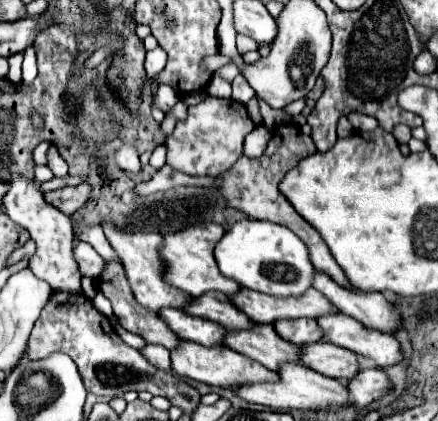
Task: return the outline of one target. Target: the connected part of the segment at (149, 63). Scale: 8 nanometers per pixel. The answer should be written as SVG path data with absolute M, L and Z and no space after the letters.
M156 47L154 51L148 51L146 53L146 63L144 63L144 67L146 67L146 75L148 75L148 81L150 81L150 89L152 89L152 95L156 93L156 83L154 83L154 77L166 67L166 53L160 49L160 47Z

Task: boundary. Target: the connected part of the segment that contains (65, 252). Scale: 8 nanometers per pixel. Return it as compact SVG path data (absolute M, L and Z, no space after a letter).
M12 175L12 183L10 183L10 191L4 195L4 213L18 225L22 225L30 237L36 241L36 253L30 259L30 269L34 271L36 277L44 279L54 291L60 293L74 293L80 295L82 293L82 273L78 269L78 263L74 259L74 233L72 233L72 221L56 211L54 207L48 207L44 203L44 197L38 189L36 183L20 177L20 175Z

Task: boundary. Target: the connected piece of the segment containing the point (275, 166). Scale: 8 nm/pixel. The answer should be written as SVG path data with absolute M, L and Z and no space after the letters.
M282 125L282 137L278 137L278 135L272 137L272 141L268 143L268 149L264 151L264 155L260 159L244 159L244 157L240 157L234 163L234 167L222 175L222 181L220 181L218 189L220 189L222 197L228 197L228 203L232 207L244 211L248 217L252 217L252 219L268 219L272 223L286 225L290 231L294 231L296 235L300 235L300 239L310 249L312 265L320 273L326 273L330 279L334 279L340 287L354 289L350 285L350 281L346 279L344 271L340 269L340 265L336 263L336 259L332 257L328 245L318 235L318 231L304 217L300 217L296 213L296 209L288 203L288 199L278 189L278 183L284 179L286 171L290 171L292 167L296 167L298 161L302 161L304 157L308 157L312 153L316 153L316 145L314 145L314 141L312 141L310 135L304 135L296 125Z

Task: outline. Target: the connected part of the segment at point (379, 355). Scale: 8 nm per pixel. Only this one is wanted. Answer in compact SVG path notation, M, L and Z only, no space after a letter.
M344 313L324 315L324 319L318 319L318 323L326 333L326 341L346 347L358 355L370 357L376 361L378 367L398 365L404 359L400 343L394 335L366 329L360 325L360 321Z

